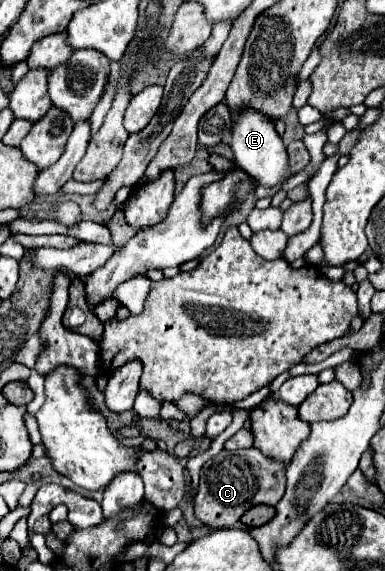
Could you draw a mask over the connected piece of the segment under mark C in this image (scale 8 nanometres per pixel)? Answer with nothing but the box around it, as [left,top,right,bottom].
[194,448,286,528]

